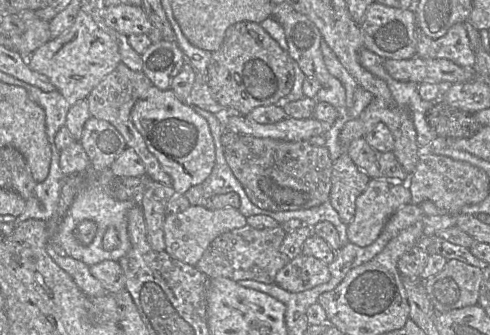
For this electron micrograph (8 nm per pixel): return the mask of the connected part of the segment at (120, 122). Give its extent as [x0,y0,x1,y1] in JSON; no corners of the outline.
[88,62,172,186]

